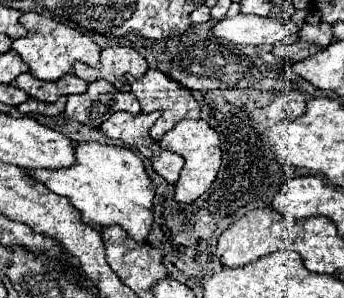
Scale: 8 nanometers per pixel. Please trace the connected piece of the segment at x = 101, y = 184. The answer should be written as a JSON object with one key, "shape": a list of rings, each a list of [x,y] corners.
{"shape":[[[75,143],[77,161],[67,169],[31,169],[27,175],[43,183],[49,191],[67,197],[69,203],[81,213],[81,221],[91,227],[109,227],[121,225],[133,239],[139,243],[147,241],[147,235],[153,225],[151,201],[155,187],[145,171],[145,165],[139,155],[131,149],[101,145],[101,143]]]}

